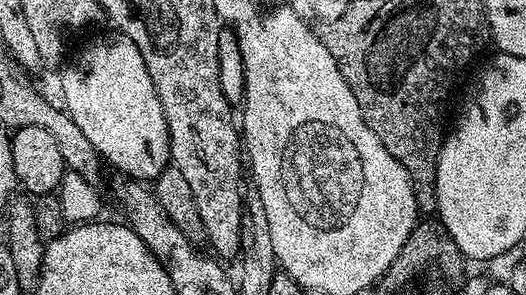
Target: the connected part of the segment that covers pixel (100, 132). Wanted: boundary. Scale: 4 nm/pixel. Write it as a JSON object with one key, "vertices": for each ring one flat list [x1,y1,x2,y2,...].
{"vertices":[[126,34,112,35,116,36,102,37,97,44,90,45,77,60,70,61,68,65,65,63,59,69,60,92,64,95,62,104,74,118,74,122,78,122,82,134,90,138,90,146,94,146,101,161,108,163,109,160,120,171,121,177,152,182,170,164,168,127,160,101,161,93,150,78,150,70,136,43]]}

